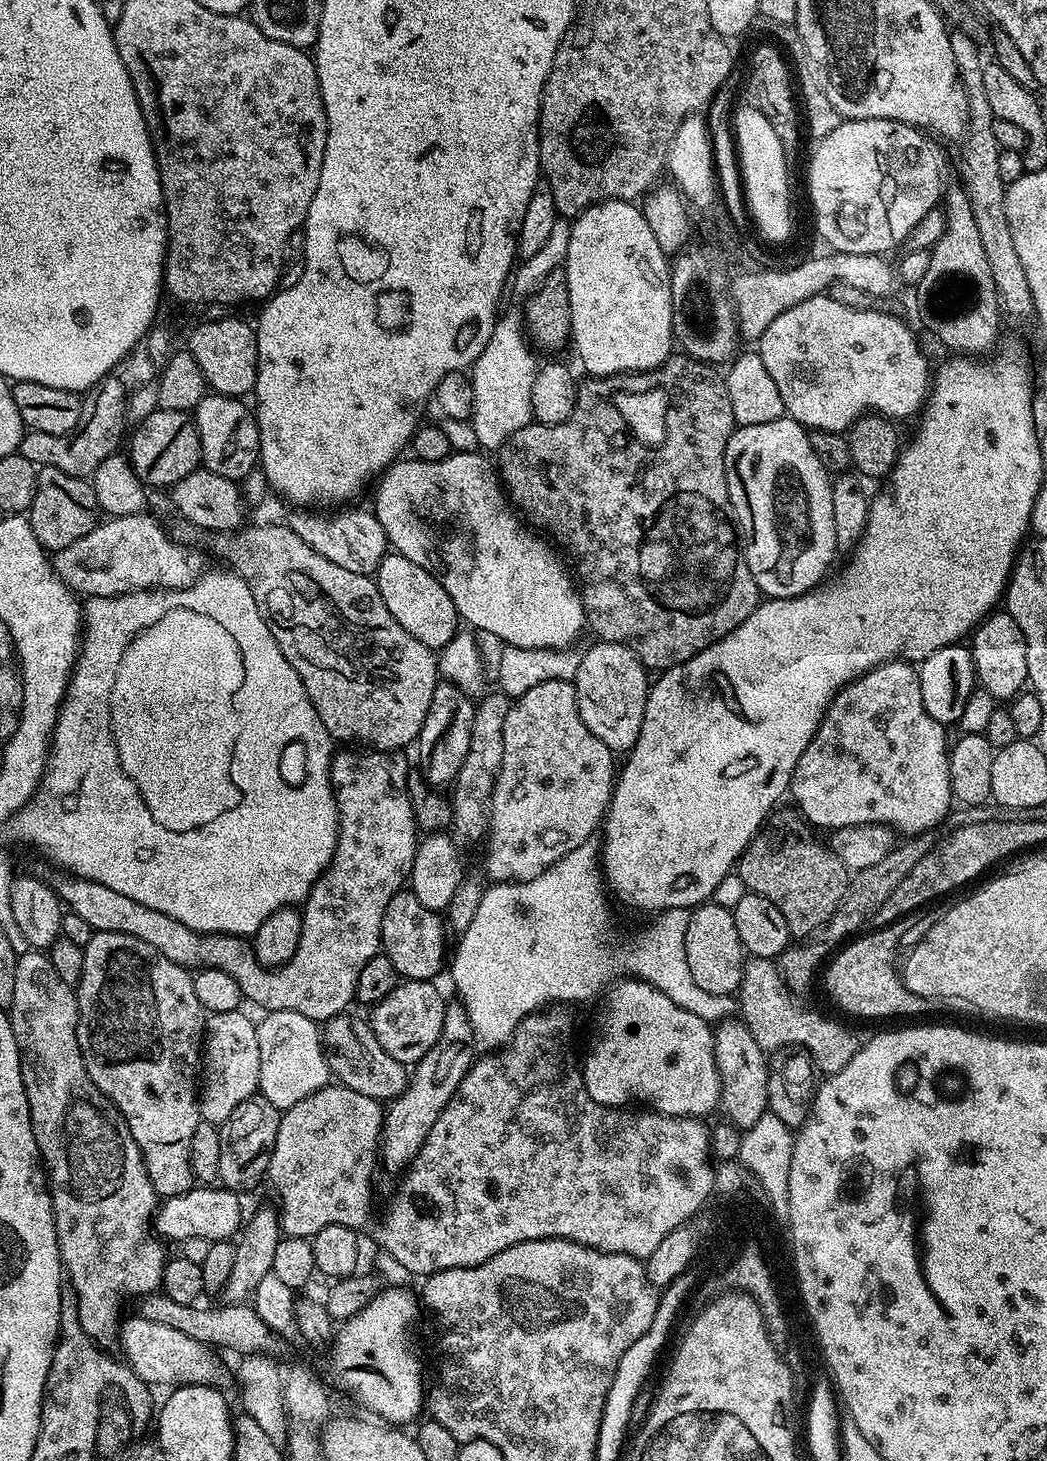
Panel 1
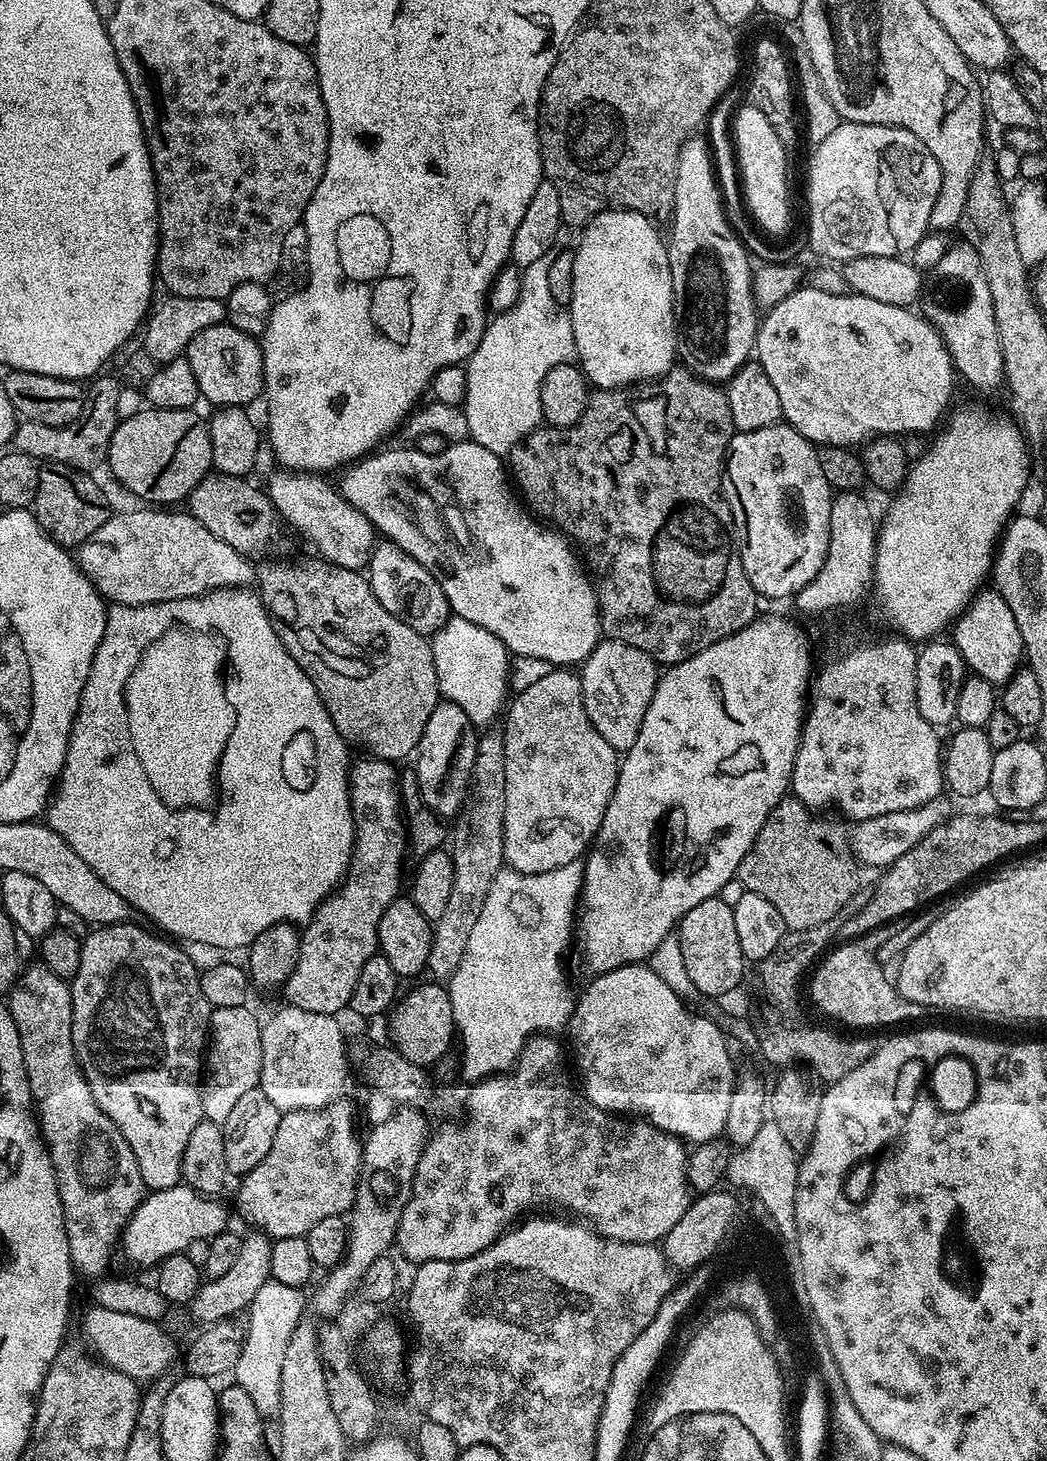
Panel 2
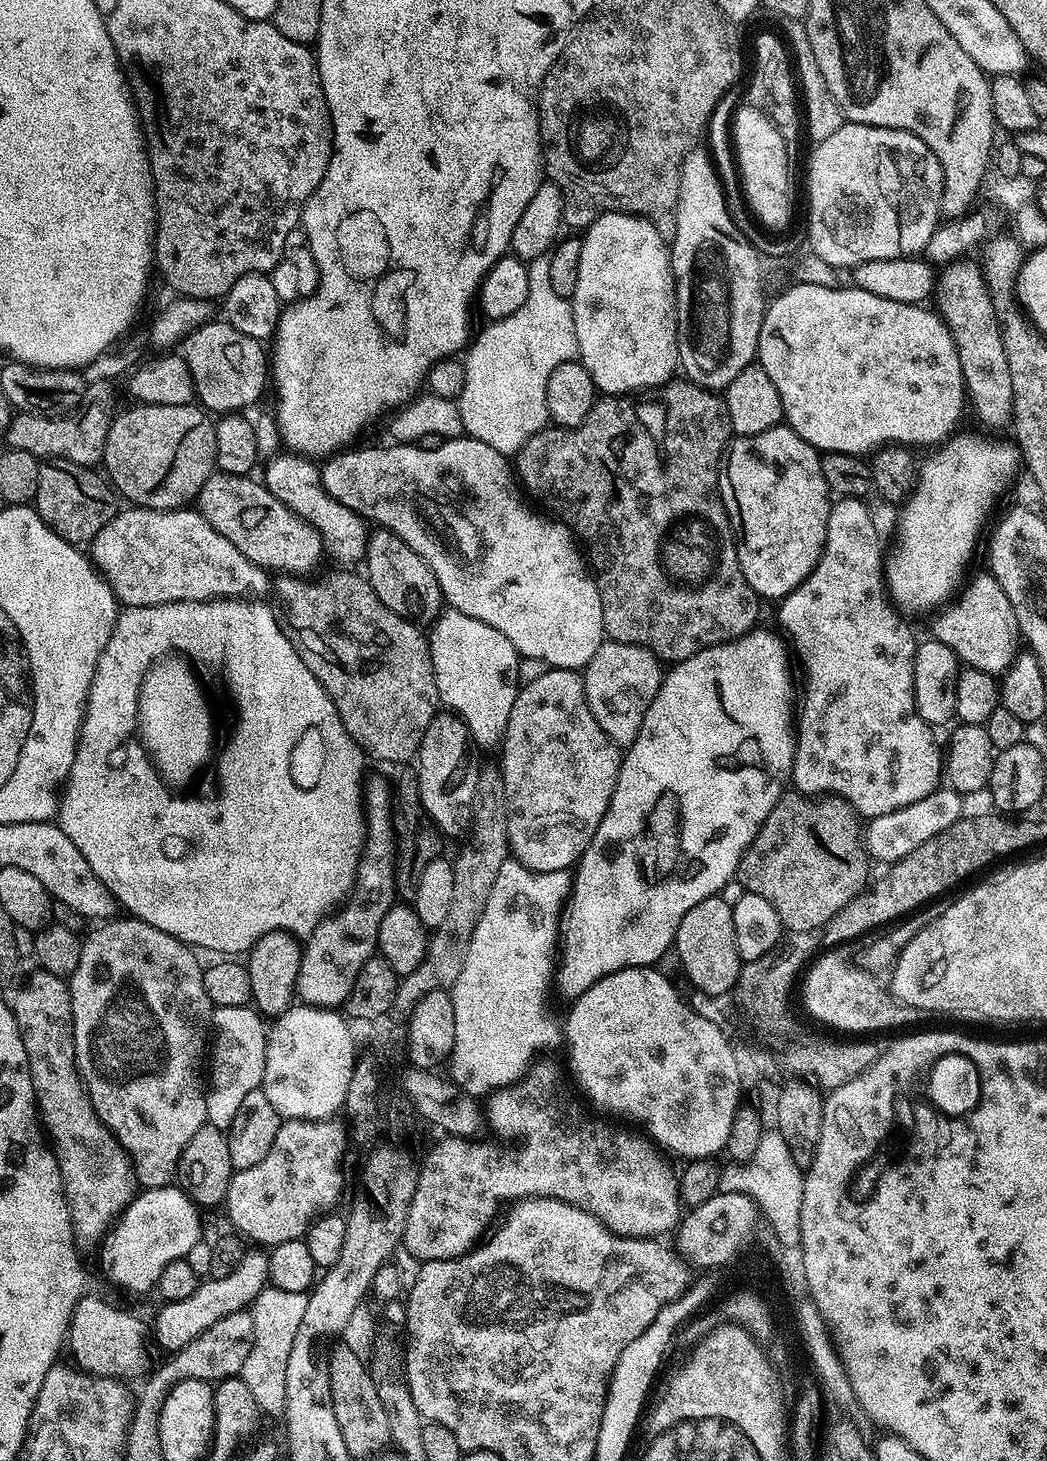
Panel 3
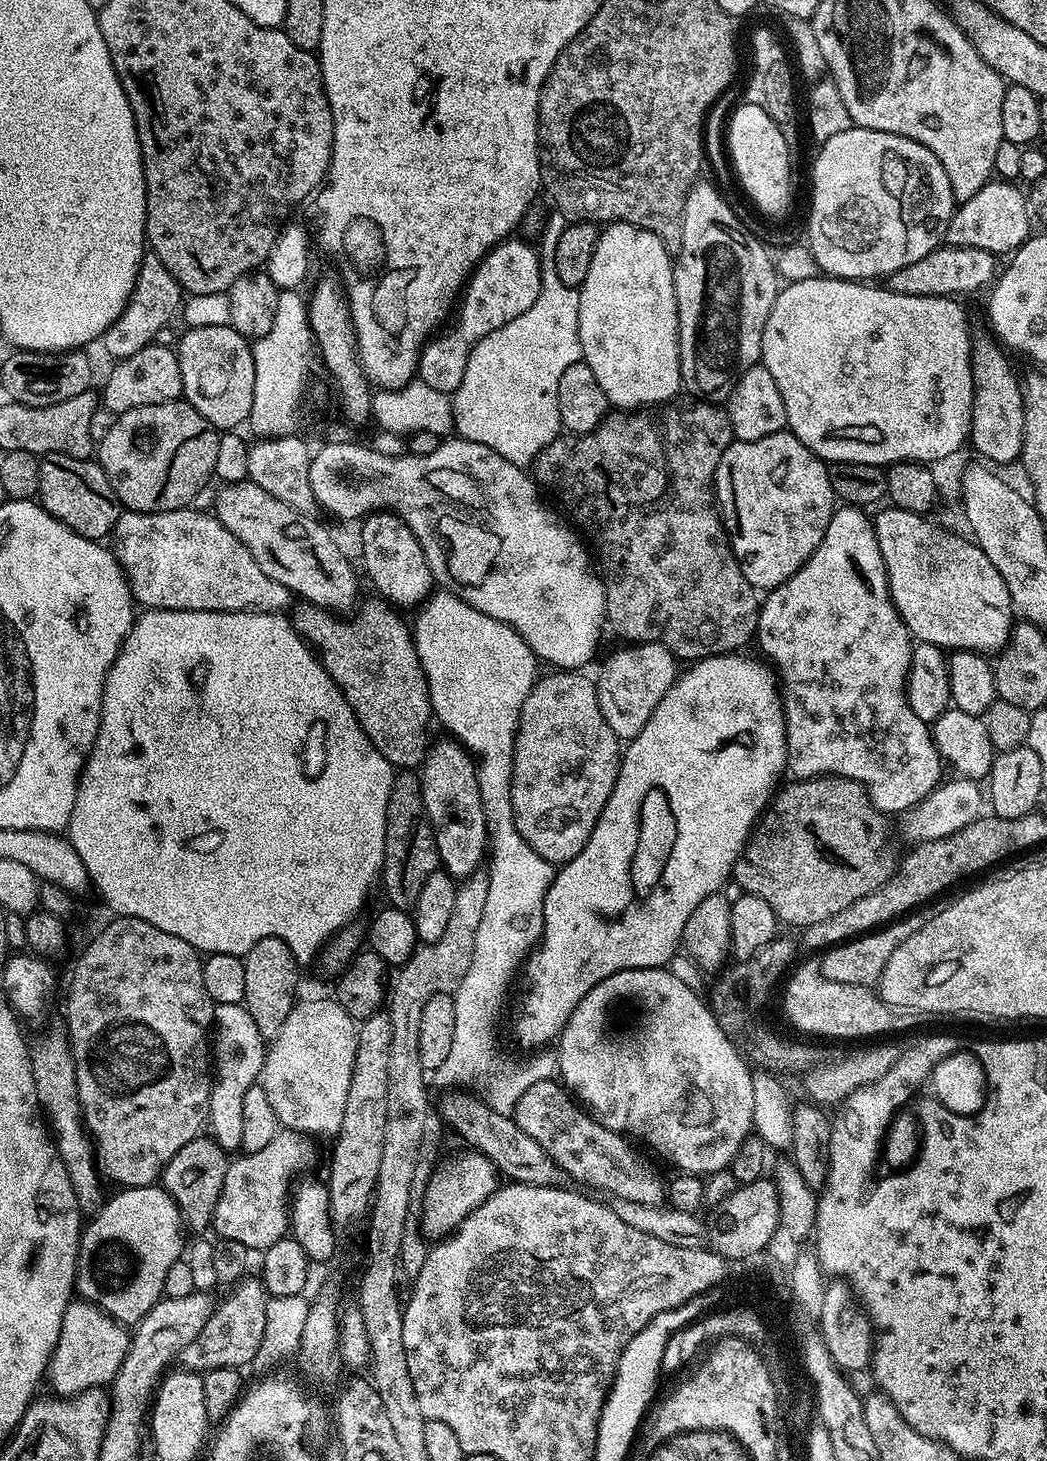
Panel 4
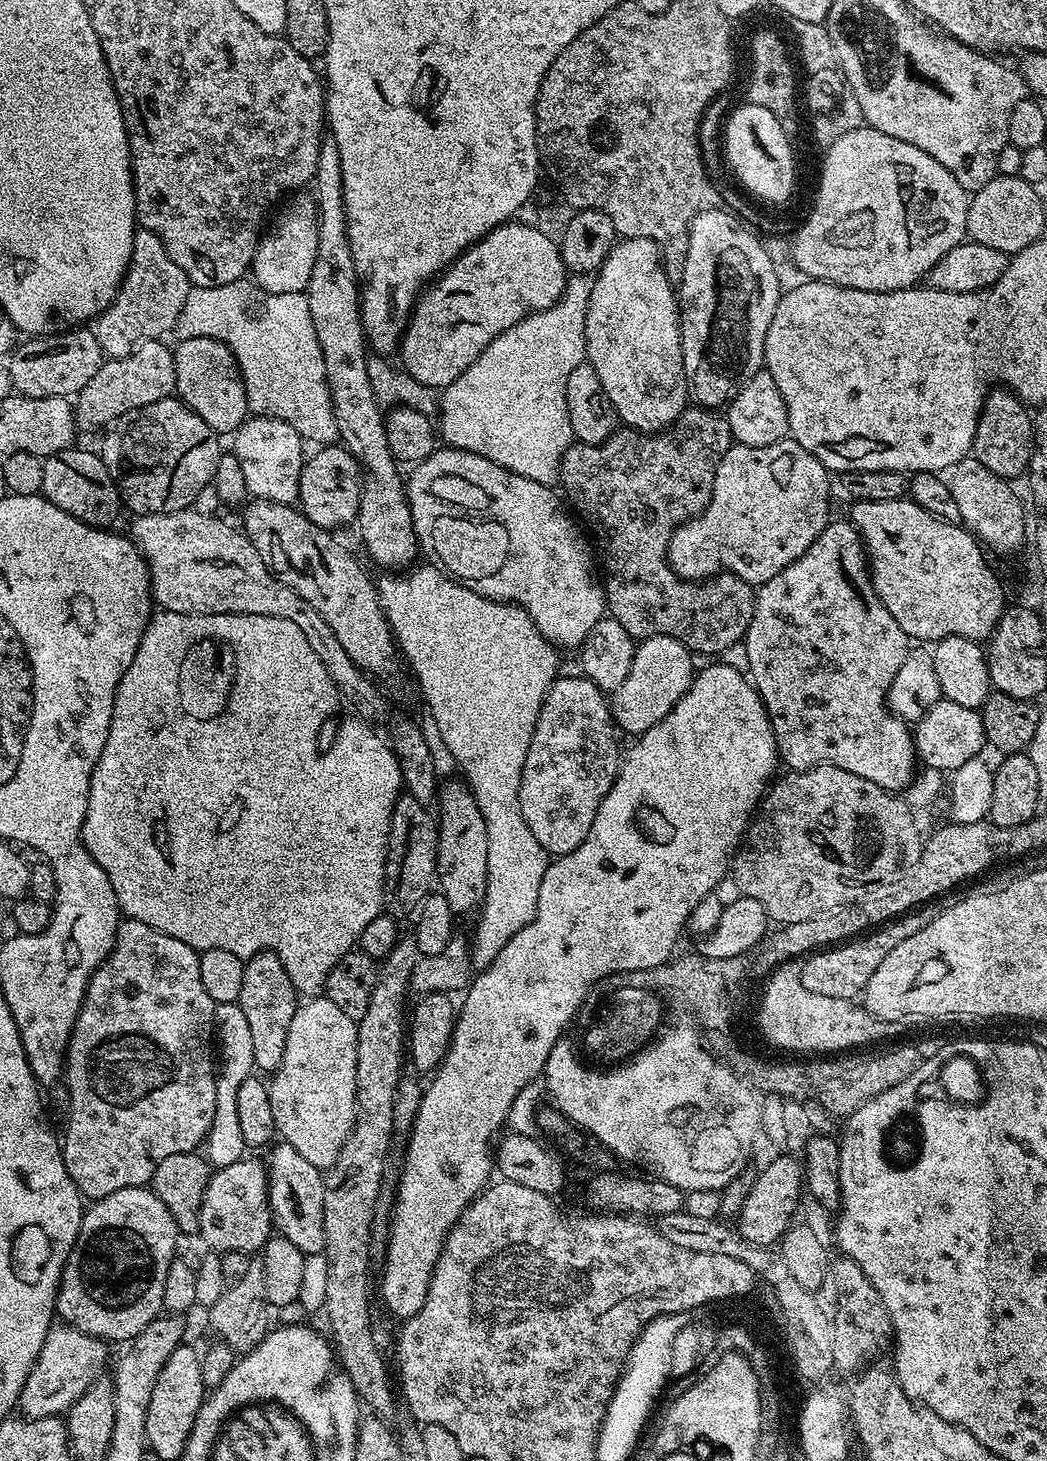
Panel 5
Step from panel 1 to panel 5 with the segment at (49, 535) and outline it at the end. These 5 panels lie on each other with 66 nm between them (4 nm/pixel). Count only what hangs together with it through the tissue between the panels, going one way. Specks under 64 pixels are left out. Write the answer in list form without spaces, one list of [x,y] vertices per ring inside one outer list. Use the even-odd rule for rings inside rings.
[[[73,446],[43,457],[42,486],[40,492],[58,510],[66,510],[74,518],[86,522],[95,528],[108,528],[120,516],[122,503],[117,481],[104,465],[101,457],[94,451]]]

